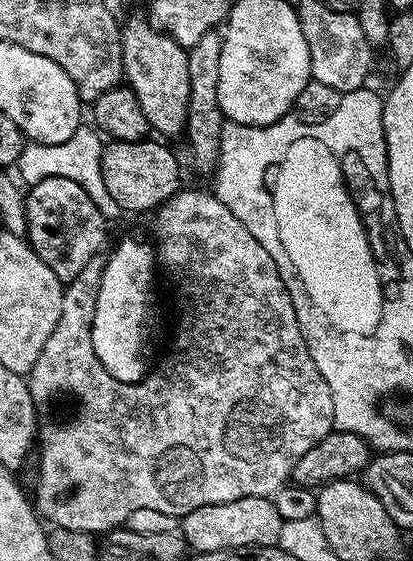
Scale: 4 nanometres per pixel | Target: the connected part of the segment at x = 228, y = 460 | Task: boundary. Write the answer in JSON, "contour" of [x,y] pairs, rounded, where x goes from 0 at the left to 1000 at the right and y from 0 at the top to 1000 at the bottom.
{"contour":[[[436,335],[397,365],[373,374],[363,389],[366,408],[375,414],[373,435],[380,439],[380,465],[404,485],[414,499],[414,522],[424,528],[424,595],[414,601],[414,624],[385,643],[385,652],[368,656],[341,679],[293,683],[254,661],[245,640],[225,626],[220,585],[225,583],[225,554],[235,547],[235,519],[245,504],[245,490],[254,471],[247,456],[215,462],[206,483],[186,490],[186,497],[160,503],[148,540],[148,569],[138,569],[138,583],[128,583],[128,597],[99,619],[99,633],[90,633],[90,647],[80,647],[75,663],[61,677],[75,708],[87,724],[123,722],[131,715],[165,715],[182,722],[172,736],[155,740],[145,750],[123,750],[97,763],[90,772],[90,815],[94,807],[94,852],[85,857],[80,898],[87,914],[107,930],[136,943],[167,947],[206,947],[232,954],[305,938],[312,918],[322,911],[341,911],[341,904],[363,904],[370,911],[400,911],[400,918],[443,923],[458,911],[477,911],[477,904],[506,904],[516,897],[554,897],[564,889],[596,886],[656,886],[680,866],[697,863],[709,832],[748,797],[777,790],[787,775],[806,770],[806,704],[797,697],[797,683],[768,661],[768,647],[758,647],[758,633],[748,633],[748,619],[734,602],[729,583],[719,576],[719,554],[709,547],[709,533],[671,483],[671,469],[661,469],[661,455],[613,426],[603,405],[545,369],[521,351],[518,342],[489,344],[482,337]]]}

